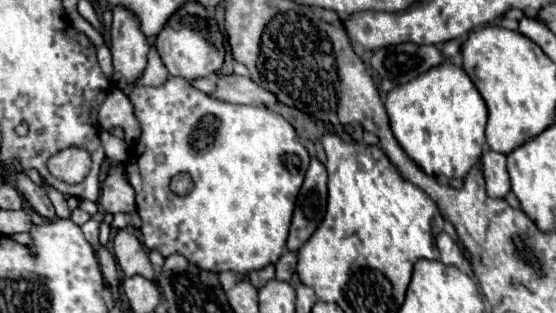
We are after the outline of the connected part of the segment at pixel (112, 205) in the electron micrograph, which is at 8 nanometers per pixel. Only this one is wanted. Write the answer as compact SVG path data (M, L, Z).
M110 164L110 168L106 170L106 178L102 182L98 202L106 212L112 212L112 214L136 210L134 188L126 180L124 164Z

